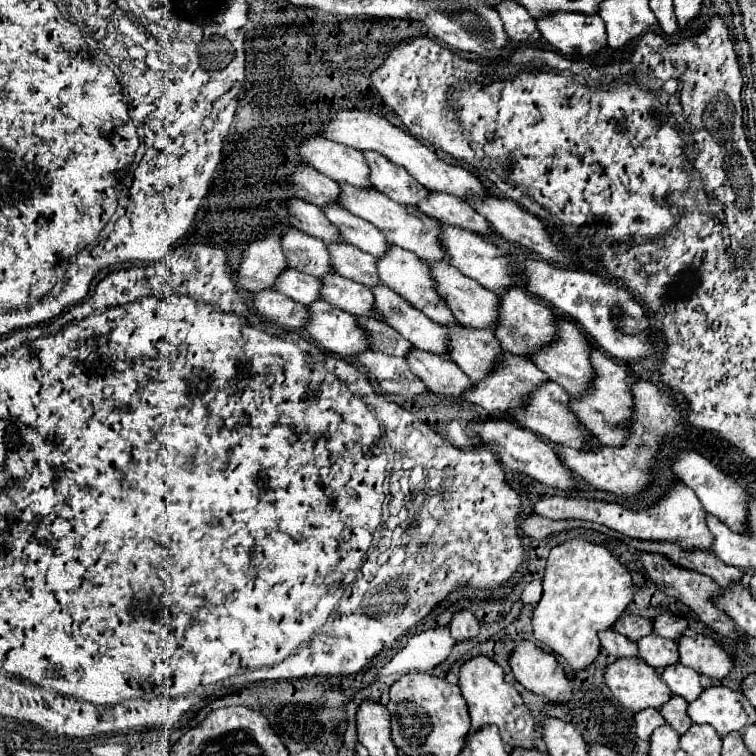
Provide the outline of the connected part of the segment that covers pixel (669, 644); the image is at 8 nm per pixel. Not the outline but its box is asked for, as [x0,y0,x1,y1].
[637,633,679,669]

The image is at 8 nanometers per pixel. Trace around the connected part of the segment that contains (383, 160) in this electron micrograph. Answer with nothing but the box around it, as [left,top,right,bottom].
[361,153,427,205]

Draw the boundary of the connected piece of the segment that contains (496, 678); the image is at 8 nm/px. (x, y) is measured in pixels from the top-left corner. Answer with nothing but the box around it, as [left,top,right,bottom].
[459,655,541,747]

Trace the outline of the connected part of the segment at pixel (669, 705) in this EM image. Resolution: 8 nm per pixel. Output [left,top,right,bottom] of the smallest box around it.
[659,695,691,735]

